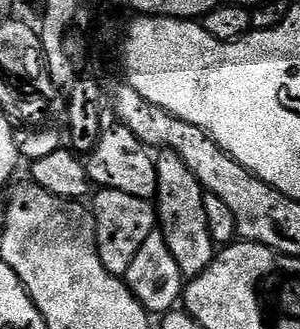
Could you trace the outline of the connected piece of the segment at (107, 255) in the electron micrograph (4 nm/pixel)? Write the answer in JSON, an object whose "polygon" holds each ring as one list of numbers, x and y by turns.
{"polygon":[[98,188,92,194,91,225,97,238,99,259,103,259,103,267,111,271,111,275,124,278,131,267,135,255,139,255,139,247,147,243,147,239,158,228,157,210,152,200,135,198,124,191]]}

